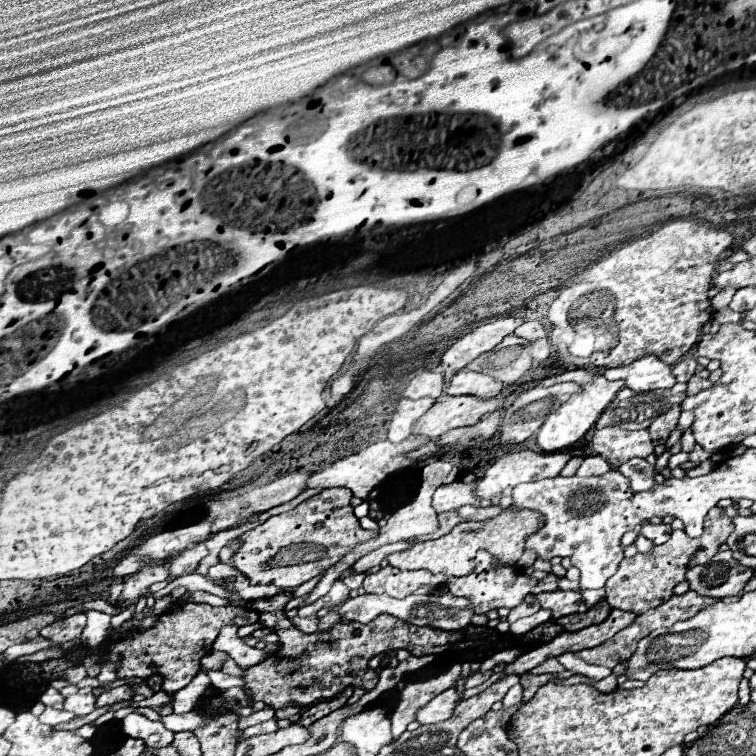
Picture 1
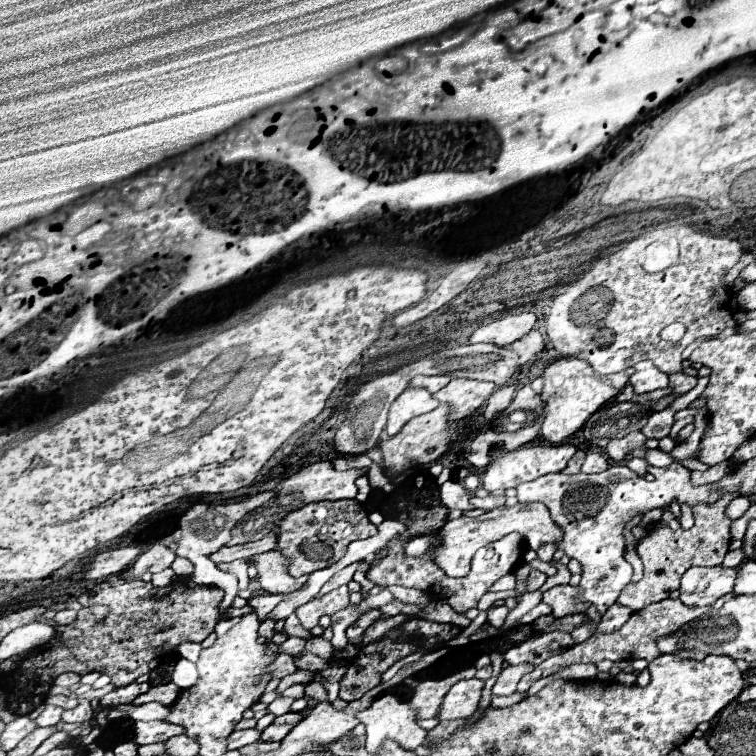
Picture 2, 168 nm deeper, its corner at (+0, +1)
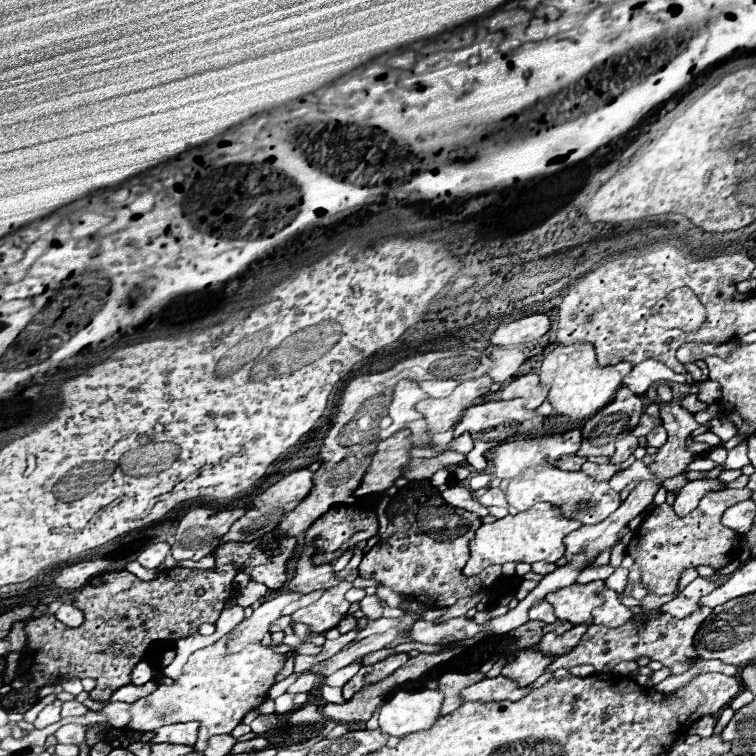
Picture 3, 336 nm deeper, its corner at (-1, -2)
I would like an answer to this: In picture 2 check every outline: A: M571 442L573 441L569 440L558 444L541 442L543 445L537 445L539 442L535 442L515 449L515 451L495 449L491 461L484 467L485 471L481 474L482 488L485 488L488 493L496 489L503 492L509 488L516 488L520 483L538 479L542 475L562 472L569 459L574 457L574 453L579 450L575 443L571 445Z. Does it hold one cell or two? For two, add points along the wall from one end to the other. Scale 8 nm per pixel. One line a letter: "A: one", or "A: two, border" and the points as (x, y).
A: one

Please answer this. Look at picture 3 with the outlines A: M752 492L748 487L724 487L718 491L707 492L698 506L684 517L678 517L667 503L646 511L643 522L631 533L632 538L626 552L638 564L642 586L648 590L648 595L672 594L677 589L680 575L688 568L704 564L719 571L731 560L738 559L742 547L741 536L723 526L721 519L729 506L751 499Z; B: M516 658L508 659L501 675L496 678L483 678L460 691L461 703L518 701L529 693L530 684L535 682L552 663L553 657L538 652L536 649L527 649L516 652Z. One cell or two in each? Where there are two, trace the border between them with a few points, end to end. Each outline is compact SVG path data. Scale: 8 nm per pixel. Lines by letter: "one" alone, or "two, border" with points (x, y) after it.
A: one
B: two, border (501, 675), (508, 677), (520, 687), (527, 687)

